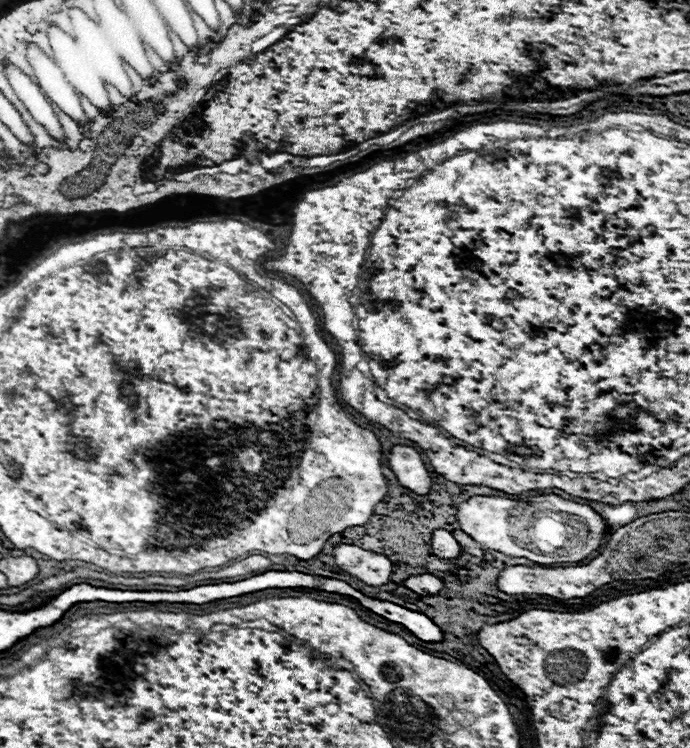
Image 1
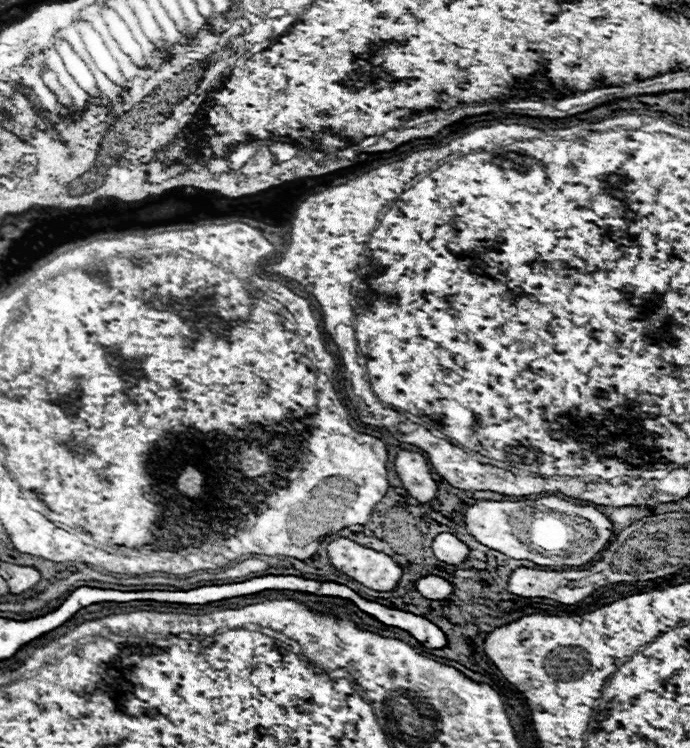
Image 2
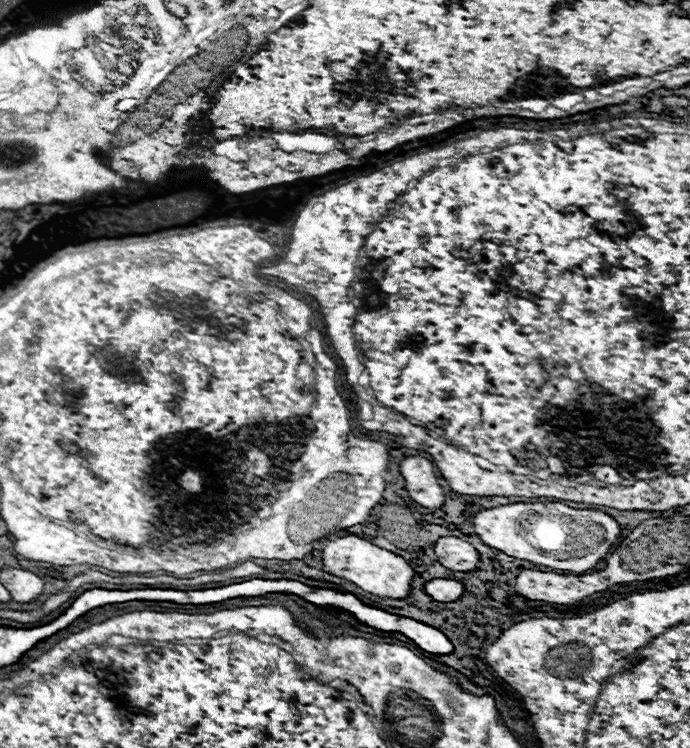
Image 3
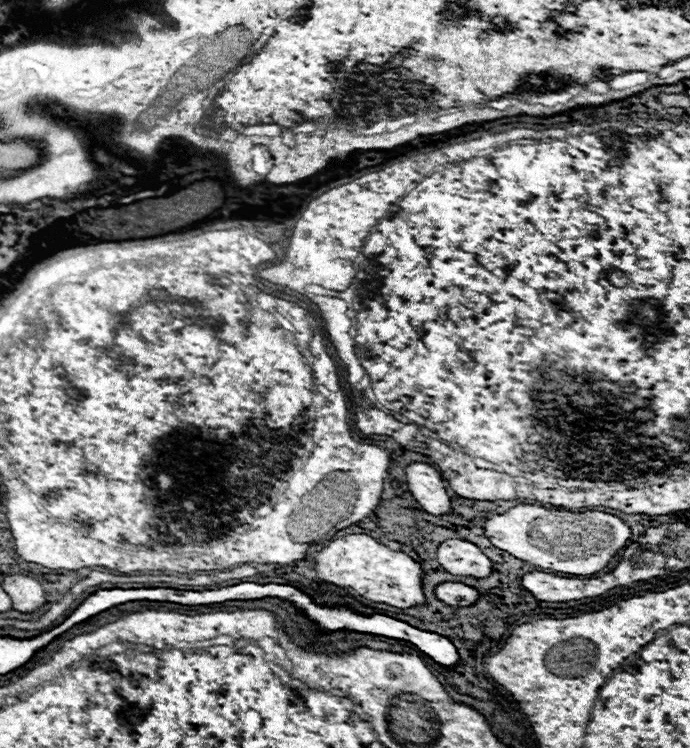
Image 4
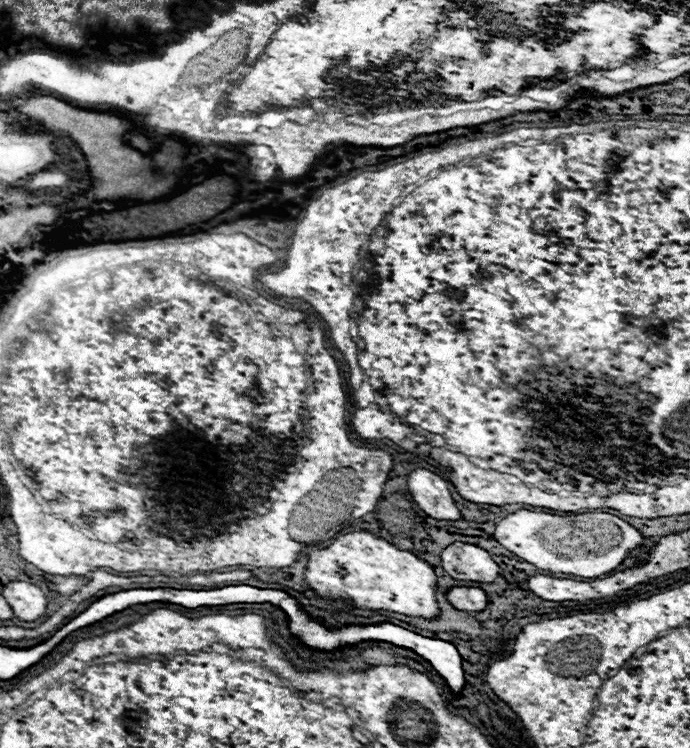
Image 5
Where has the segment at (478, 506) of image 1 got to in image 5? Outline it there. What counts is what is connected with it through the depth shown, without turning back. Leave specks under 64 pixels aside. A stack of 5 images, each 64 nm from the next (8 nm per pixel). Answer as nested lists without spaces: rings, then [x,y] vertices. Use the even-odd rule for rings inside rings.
[[[522,508],[496,522],[494,540],[498,540],[506,550],[534,564],[536,568],[584,578],[598,578],[600,574],[618,570],[626,554],[640,546],[642,536],[634,526],[606,512],[568,512],[564,516],[554,516]]]

